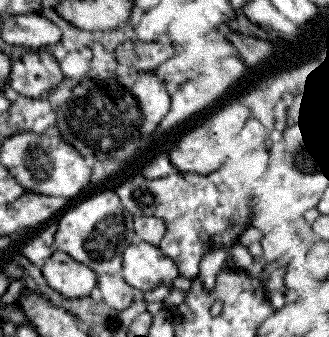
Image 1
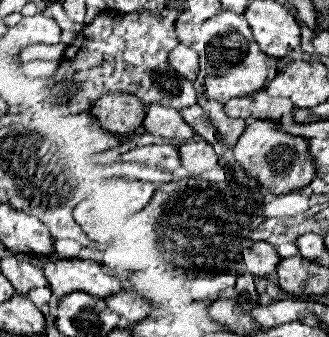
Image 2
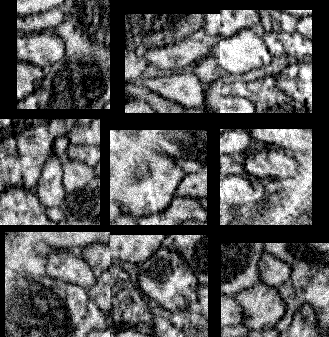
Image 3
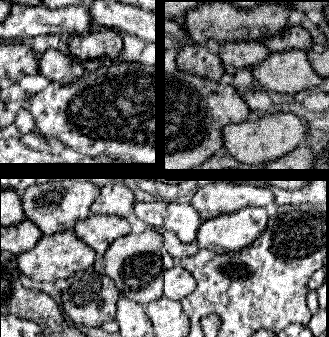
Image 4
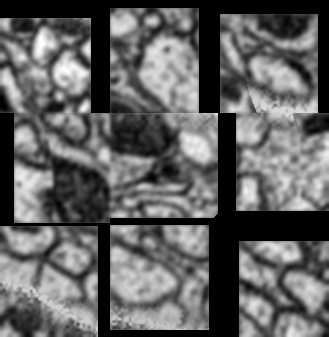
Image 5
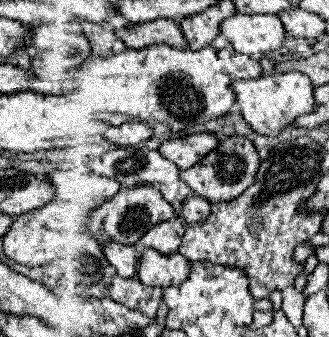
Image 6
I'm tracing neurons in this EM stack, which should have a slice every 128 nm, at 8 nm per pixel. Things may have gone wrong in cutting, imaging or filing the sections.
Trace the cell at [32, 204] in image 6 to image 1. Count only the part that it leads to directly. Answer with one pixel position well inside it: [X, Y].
[46, 167]

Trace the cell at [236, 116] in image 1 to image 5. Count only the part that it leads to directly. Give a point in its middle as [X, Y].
[275, 74]

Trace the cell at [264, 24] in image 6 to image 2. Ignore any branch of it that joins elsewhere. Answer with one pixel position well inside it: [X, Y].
[66, 275]

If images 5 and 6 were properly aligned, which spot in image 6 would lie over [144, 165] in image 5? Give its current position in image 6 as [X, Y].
[320, 190]

